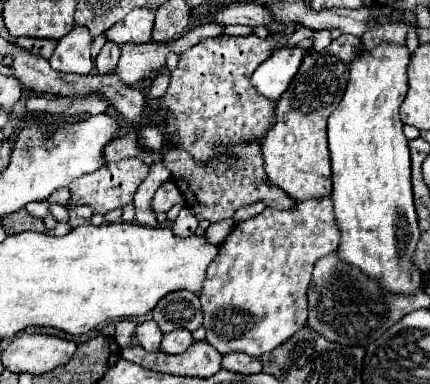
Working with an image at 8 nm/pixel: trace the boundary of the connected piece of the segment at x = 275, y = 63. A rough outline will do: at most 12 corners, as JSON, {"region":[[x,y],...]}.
{"region":[[300,48],[274,50],[250,76],[278,100],[298,72]]}

